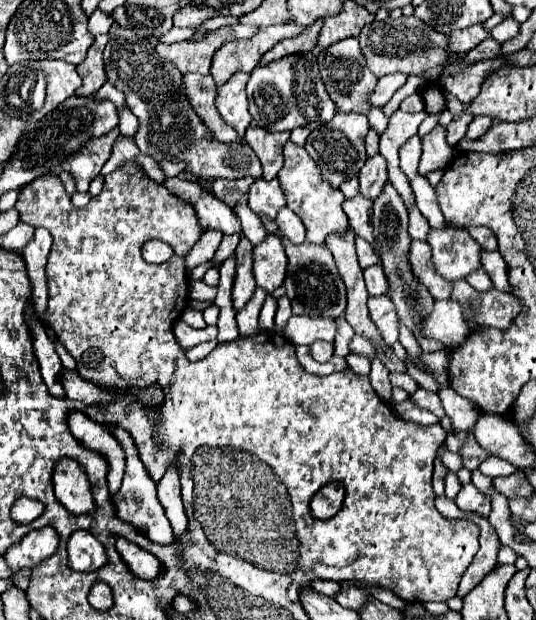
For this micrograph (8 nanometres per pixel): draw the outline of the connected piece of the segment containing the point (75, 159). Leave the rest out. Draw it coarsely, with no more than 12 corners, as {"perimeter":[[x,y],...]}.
{"perimeter":[[119,128],[91,138],[61,162],[79,192],[107,162]]}

